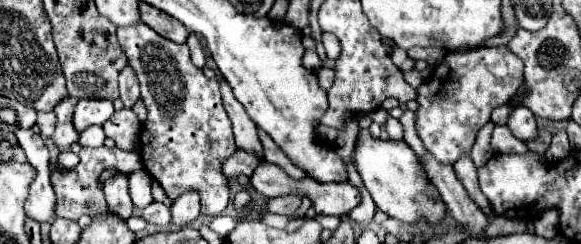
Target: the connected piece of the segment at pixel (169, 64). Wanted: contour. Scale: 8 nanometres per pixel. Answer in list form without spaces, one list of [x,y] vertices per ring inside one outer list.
[[[138,23],[136,27],[120,27],[118,43],[128,57],[128,63],[134,67],[138,75],[142,101],[148,109],[148,119],[144,121],[144,129],[140,137],[142,143],[140,157],[144,161],[144,169],[162,185],[162,189],[170,199],[176,199],[186,189],[196,189],[202,197],[202,213],[210,217],[220,215],[228,205],[228,181],[222,175],[222,163],[236,151],[236,143],[234,143],[228,113],[222,105],[218,81],[206,79],[202,69],[194,67],[186,45],[160,37],[144,23]]]

